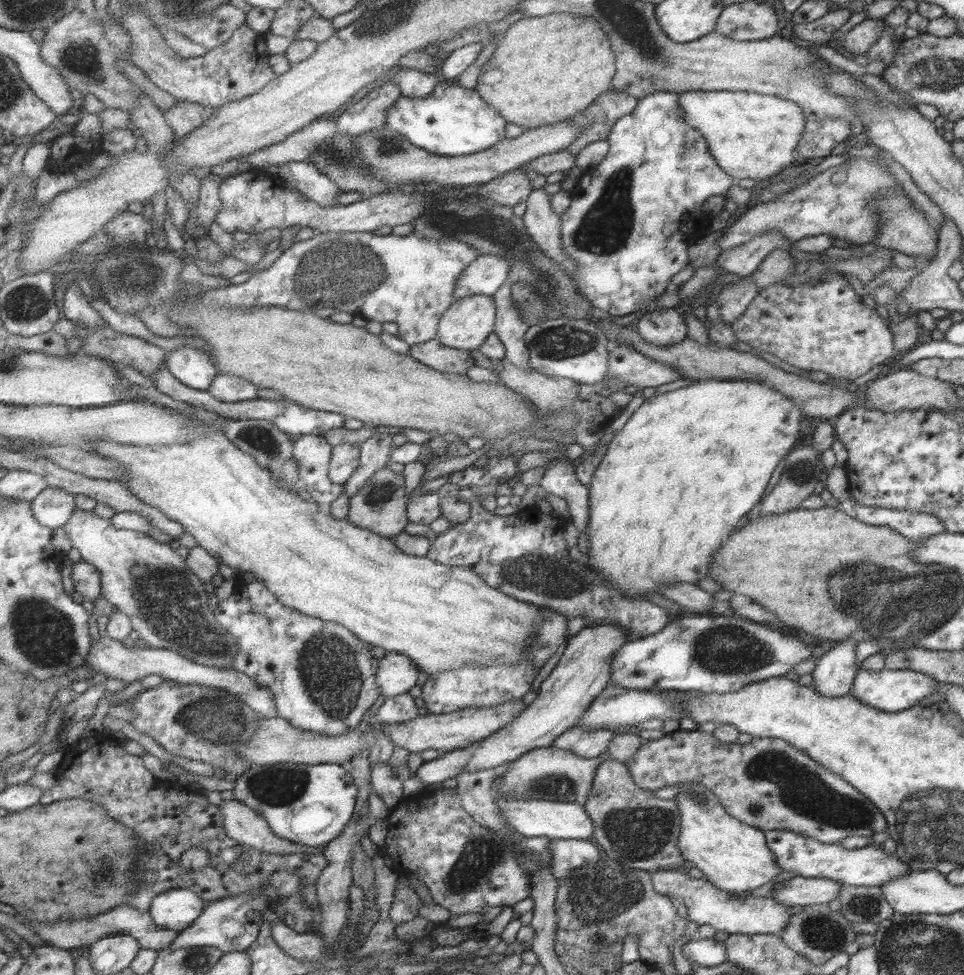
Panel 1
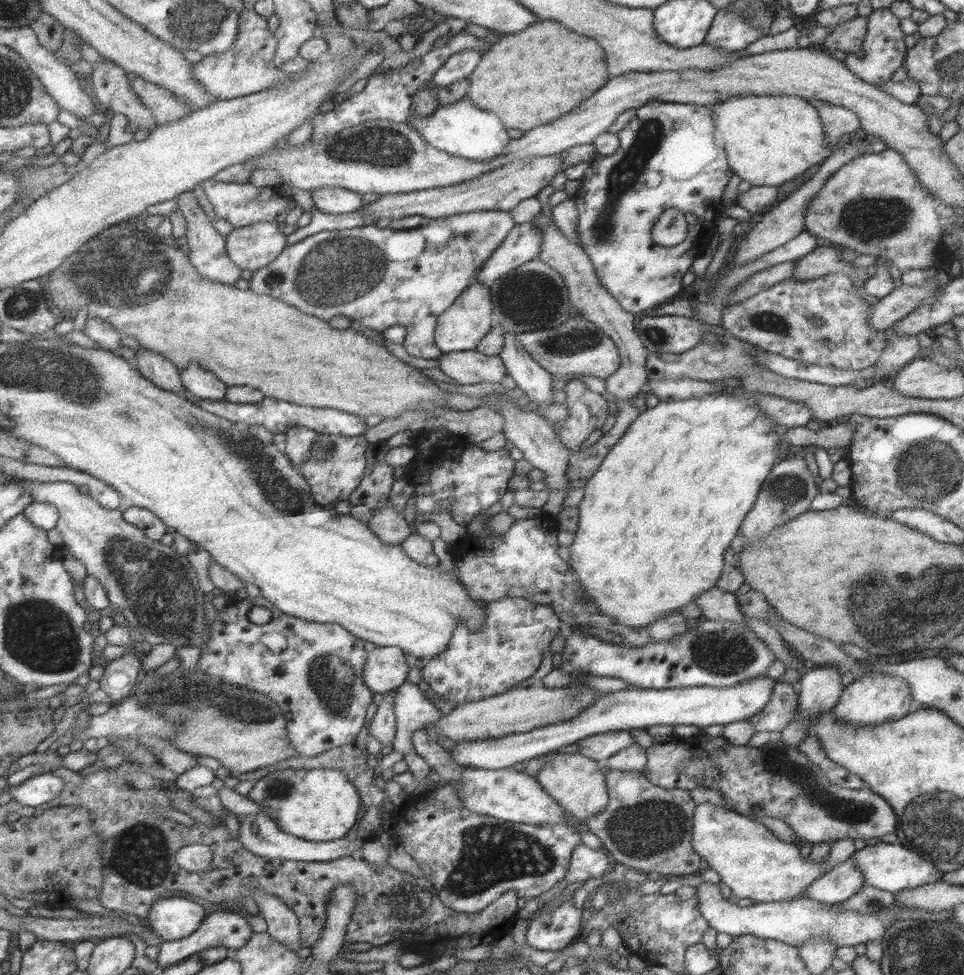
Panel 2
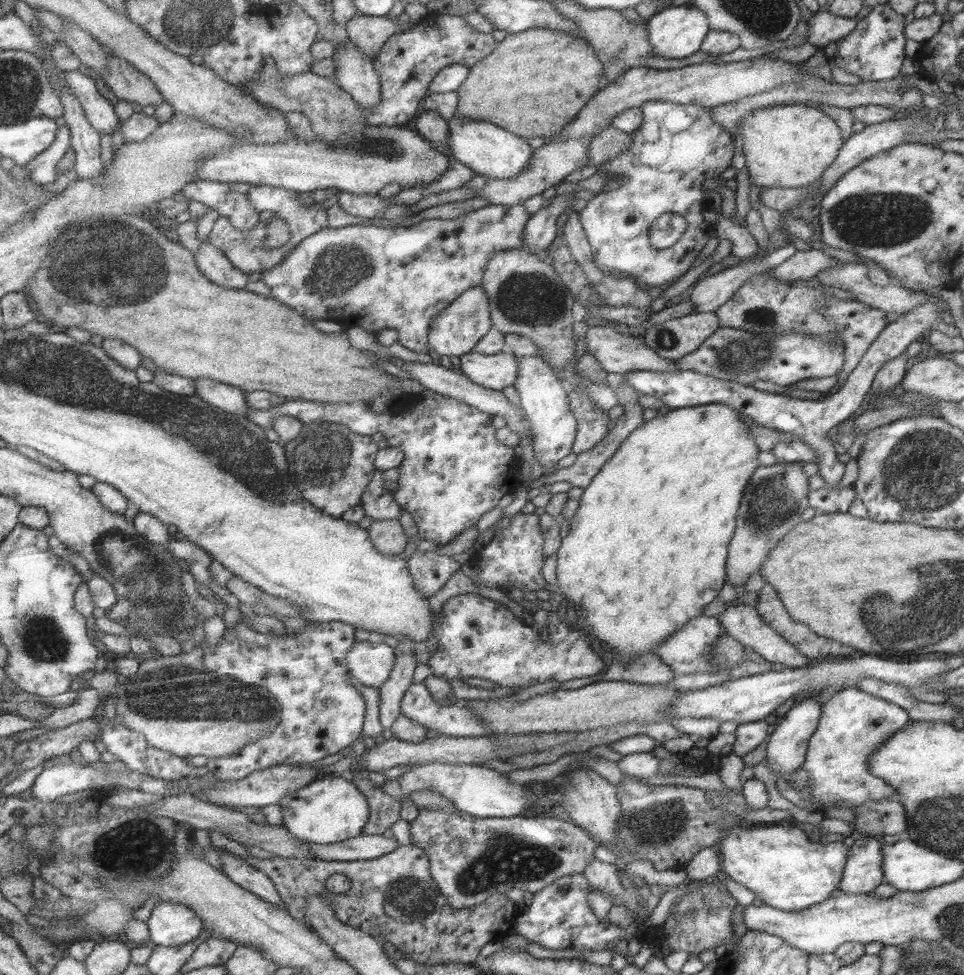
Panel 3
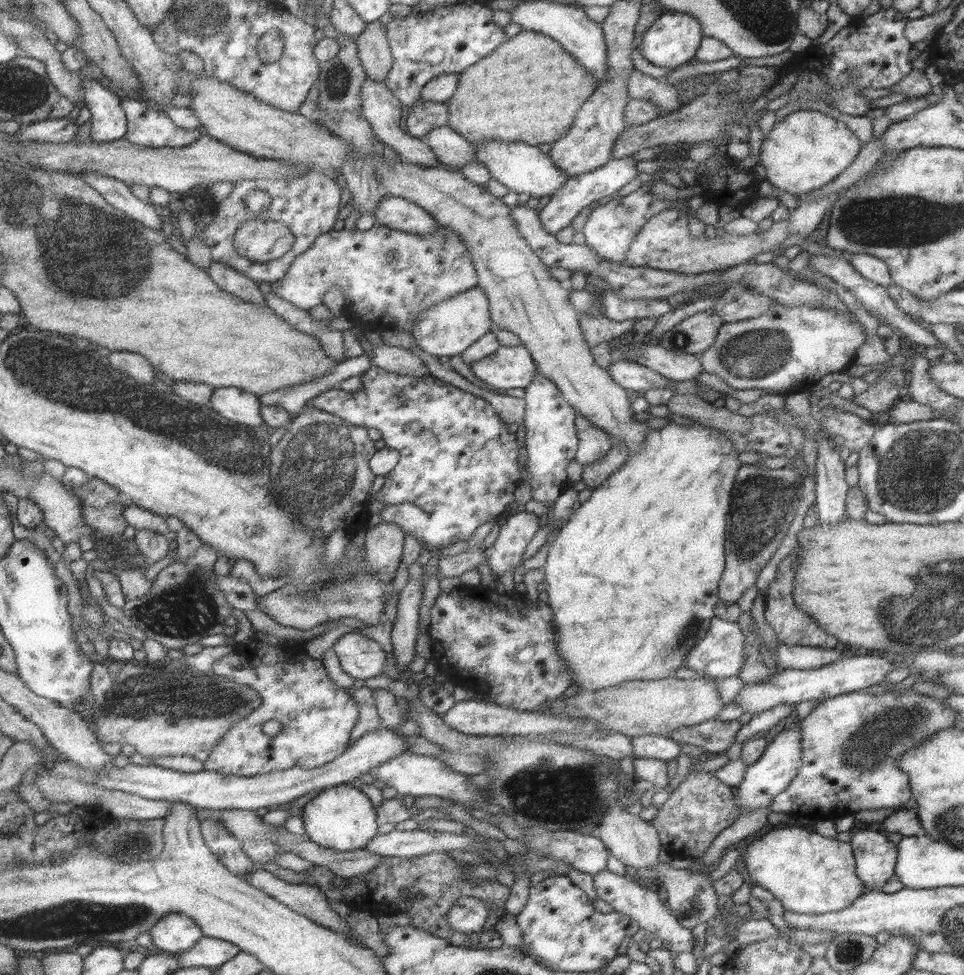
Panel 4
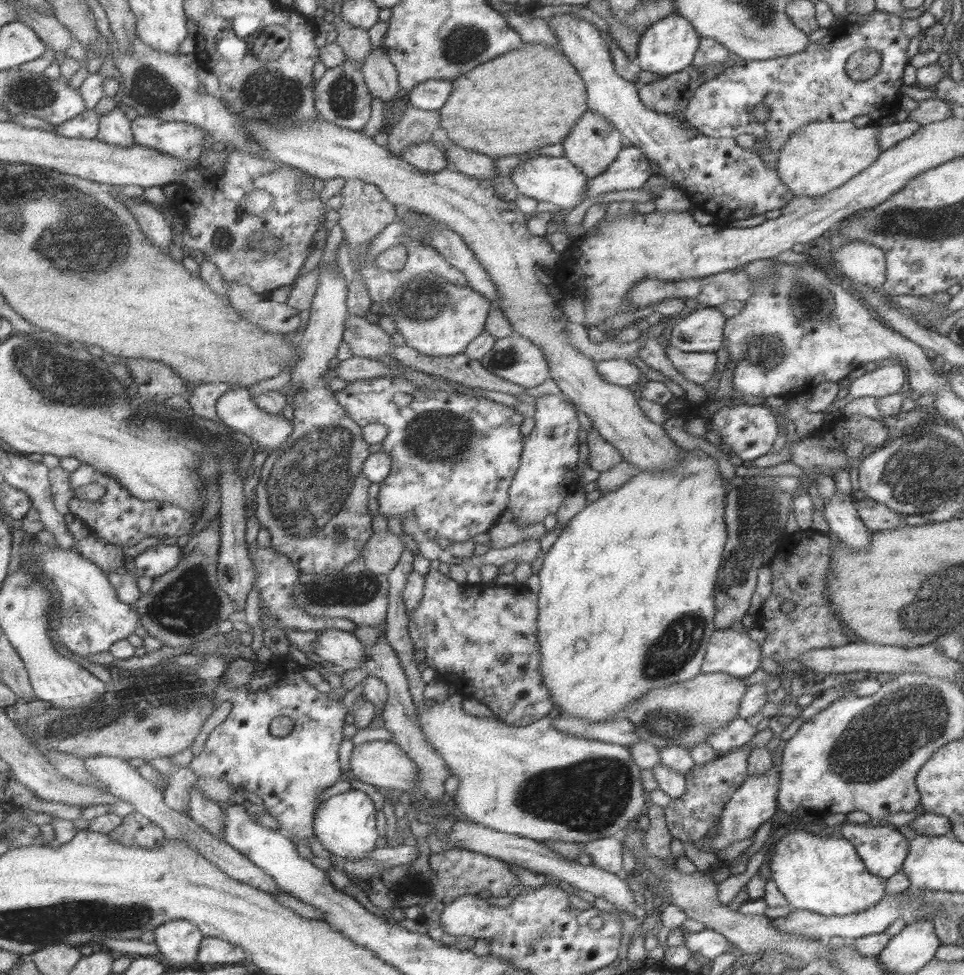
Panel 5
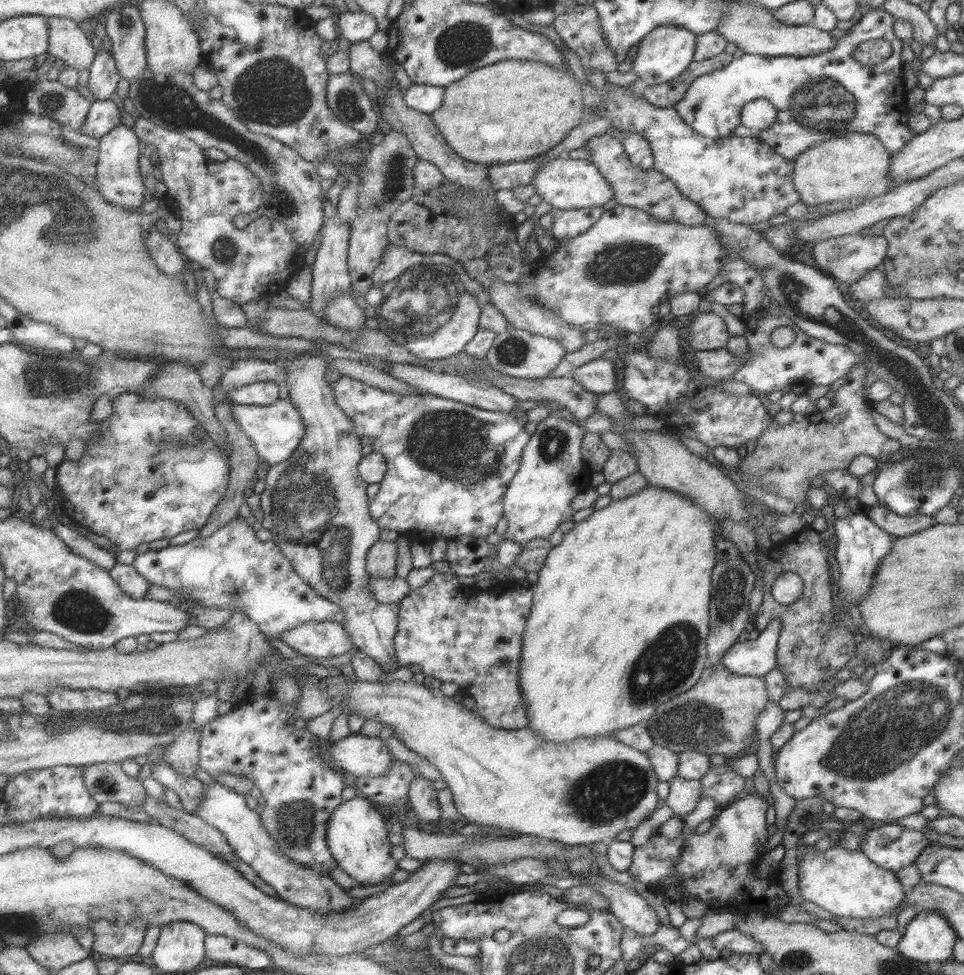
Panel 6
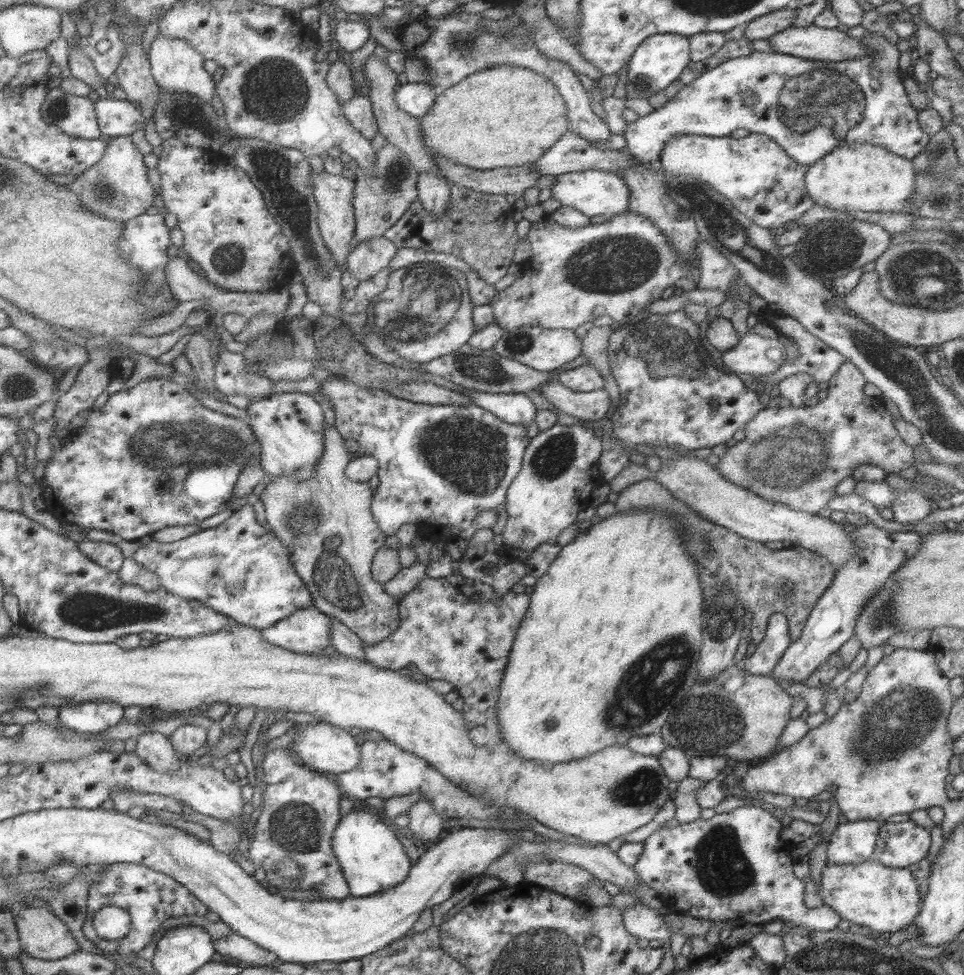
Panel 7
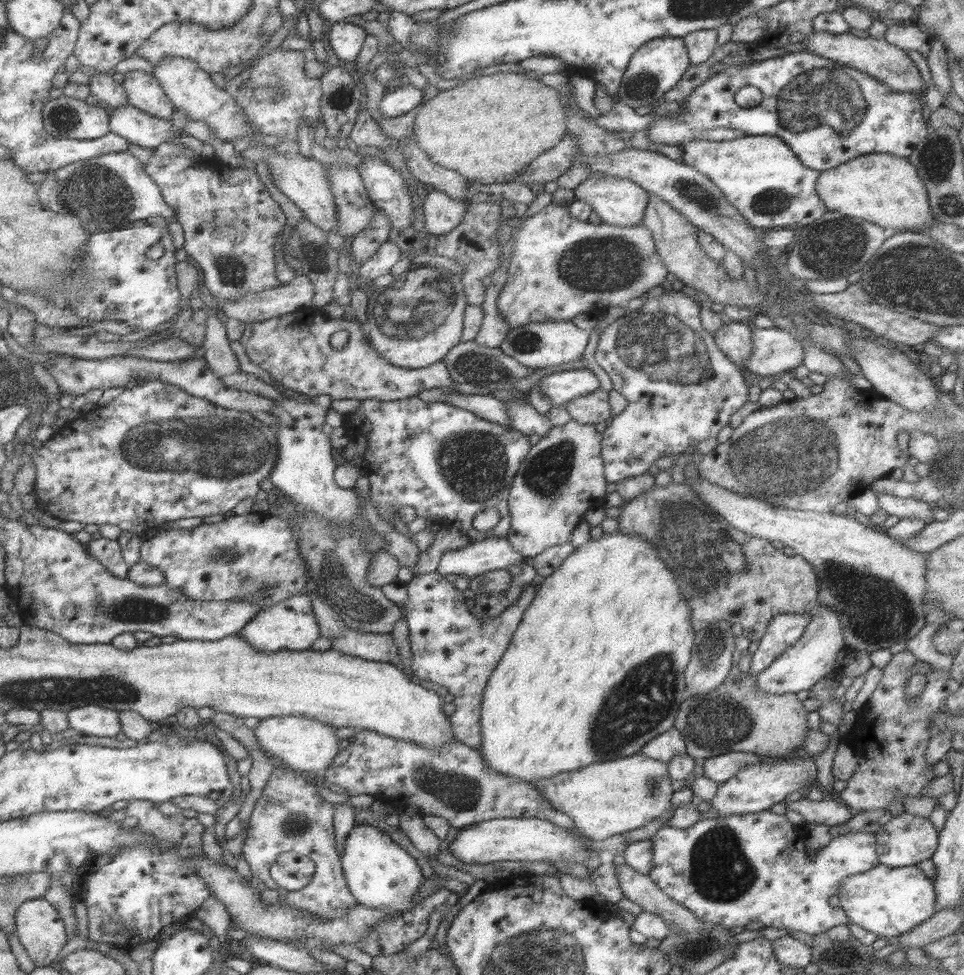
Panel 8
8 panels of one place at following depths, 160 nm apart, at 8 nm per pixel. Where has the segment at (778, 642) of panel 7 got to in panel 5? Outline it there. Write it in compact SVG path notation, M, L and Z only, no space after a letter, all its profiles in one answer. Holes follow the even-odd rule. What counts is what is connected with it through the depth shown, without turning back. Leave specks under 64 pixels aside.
M730 627L714 629L707 644L705 658L700 666L700 672L723 672L733 678L745 678L759 668L761 646L748 638L745 632L735 632Z

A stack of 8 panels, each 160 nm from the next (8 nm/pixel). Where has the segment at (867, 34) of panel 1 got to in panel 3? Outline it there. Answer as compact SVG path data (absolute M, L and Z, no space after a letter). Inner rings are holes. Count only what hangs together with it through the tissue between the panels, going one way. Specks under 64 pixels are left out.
M818 10L808 21L808 42L816 48L822 48L829 42L836 43L850 34L857 21L855 17L843 18L831 14L828 10Z

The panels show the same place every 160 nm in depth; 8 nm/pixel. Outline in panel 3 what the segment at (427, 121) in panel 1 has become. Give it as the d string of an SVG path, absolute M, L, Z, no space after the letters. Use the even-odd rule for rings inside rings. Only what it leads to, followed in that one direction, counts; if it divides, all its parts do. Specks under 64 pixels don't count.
M457 113L450 117L448 122L449 146L447 153L451 156L452 161L458 161L471 169L475 175L507 180L507 178L517 176L523 168L527 168L527 162L533 154L527 140L517 137L491 122L467 120L467 118L461 118Z

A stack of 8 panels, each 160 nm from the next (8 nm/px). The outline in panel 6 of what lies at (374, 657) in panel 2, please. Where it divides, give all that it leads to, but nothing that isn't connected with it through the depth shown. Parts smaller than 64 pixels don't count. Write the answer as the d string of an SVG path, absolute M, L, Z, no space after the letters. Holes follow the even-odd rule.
M333 621L307 622L293 630L287 630L279 640L298 654L315 659L332 659L351 652L354 646L348 630Z

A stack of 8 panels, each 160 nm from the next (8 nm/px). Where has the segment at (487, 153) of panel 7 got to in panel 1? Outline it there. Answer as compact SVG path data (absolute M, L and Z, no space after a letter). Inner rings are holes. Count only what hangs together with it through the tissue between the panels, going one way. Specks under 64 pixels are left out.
M550 12L543 16L518 19L503 33L490 59L481 67L475 90L493 110L501 113L506 123L525 129L555 125L573 119L612 87L615 74L615 55L608 36L597 19L568 12Z

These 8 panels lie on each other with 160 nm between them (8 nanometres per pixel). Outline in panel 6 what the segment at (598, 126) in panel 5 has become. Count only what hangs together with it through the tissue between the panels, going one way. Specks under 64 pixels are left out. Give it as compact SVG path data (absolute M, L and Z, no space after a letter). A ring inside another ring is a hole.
M601 134L601 136L589 138L585 148L589 151L589 155L591 155L587 159L588 162L595 166L601 177L609 183L613 193L612 198L617 202L616 204L630 206L649 213L658 219L681 223L683 226L702 224L706 214L697 204L685 198L677 190L675 183L669 181L669 178L666 178L665 175L657 173L657 171L652 169L643 171L631 167L621 142L617 142L609 134Z

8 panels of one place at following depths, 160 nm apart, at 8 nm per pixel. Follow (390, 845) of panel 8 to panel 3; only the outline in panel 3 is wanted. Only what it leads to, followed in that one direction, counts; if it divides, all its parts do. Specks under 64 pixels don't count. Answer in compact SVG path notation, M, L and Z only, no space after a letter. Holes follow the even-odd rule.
M327 775L322 779L314 780L299 790L287 793L279 802L283 821L291 834L300 840L316 843L334 843L355 838L365 834L364 828L367 826L370 817L370 804L368 798L357 788L354 781L345 780L341 776Z

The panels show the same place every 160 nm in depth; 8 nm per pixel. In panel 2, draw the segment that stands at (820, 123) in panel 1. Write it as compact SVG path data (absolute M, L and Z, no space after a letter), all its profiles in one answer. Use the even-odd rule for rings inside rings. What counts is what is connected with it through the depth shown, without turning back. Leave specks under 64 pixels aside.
M816 99L810 100L809 104L815 108L819 119L821 119L825 145L836 148L838 146L837 141L841 135L849 135L852 131L859 132L861 126L859 125L859 119L851 110L841 106L829 105Z

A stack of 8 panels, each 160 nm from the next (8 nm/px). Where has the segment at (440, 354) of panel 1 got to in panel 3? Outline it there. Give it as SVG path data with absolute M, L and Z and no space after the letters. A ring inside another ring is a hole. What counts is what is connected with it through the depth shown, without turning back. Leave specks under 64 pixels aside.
M473 350L459 357L459 366L471 382L493 390L511 386L517 380L515 356L507 350L493 355Z

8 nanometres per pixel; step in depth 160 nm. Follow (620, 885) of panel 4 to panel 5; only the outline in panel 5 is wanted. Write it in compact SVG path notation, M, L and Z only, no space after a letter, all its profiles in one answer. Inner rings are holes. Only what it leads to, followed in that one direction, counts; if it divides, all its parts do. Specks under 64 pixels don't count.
M679 928L683 933L683 942L685 948L692 953L699 953L705 959L713 959L719 954L723 954L729 943L728 940L718 932L711 929L703 929L699 932L691 932Z

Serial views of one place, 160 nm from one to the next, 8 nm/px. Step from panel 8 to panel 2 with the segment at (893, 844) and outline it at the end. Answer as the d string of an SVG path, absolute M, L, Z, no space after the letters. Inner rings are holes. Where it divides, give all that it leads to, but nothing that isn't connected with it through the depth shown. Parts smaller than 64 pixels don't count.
M847 860L810 882L804 888L802 896L815 902L842 903L863 885L865 884L861 873Z

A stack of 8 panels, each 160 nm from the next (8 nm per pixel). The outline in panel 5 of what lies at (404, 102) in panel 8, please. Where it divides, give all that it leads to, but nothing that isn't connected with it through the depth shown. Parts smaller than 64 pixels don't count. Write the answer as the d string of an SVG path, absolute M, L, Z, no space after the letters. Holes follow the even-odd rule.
M431 79L418 84L406 97L408 104L421 110L441 111L449 101L452 81Z

